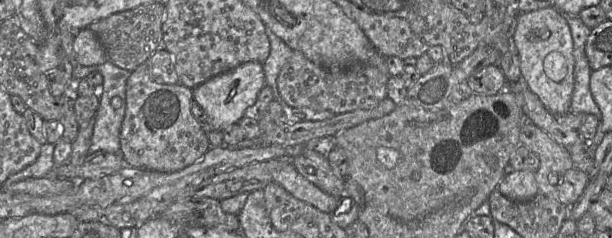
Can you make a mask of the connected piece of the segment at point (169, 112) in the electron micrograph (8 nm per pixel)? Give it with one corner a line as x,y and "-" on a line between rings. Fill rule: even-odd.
145,62
131,72
126,84
126,112
120,132
121,155
133,168
171,173
199,161
210,149
208,132
191,111
192,89
178,83
156,82

